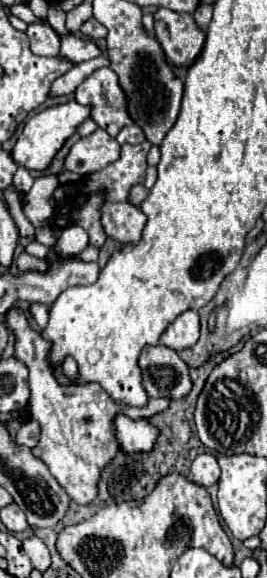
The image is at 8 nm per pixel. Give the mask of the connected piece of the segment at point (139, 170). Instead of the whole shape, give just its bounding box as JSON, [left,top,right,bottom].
[51,143,149,245]

